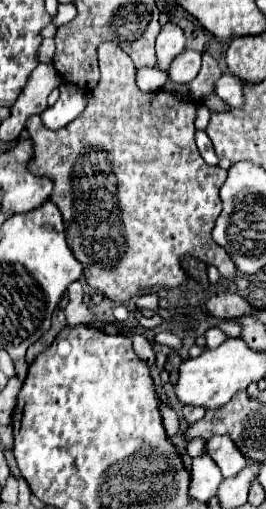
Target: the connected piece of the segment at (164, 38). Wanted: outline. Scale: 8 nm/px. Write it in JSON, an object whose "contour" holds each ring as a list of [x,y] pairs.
{"contour":[[[166,23],[156,39],[156,53],[158,53],[158,69],[166,71],[170,69],[170,63],[174,57],[178,57],[184,51],[186,39],[182,29],[176,23]]]}

